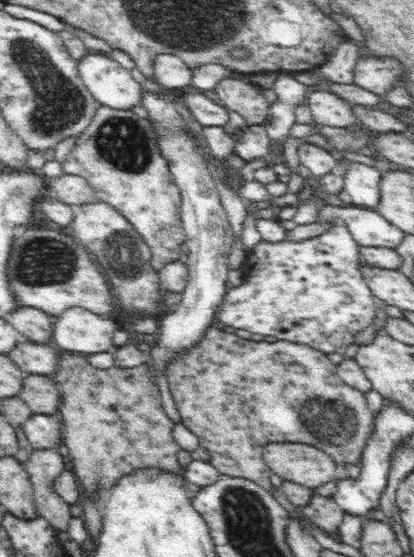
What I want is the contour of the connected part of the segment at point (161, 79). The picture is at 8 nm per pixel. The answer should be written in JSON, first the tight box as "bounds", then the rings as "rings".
{"bounds":[154,54,193,89],"rings":[[[158,54],[154,58],[154,78],[163,89],[184,88],[193,81],[193,71],[175,54]]]}

